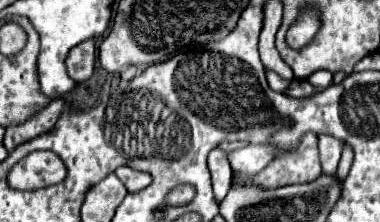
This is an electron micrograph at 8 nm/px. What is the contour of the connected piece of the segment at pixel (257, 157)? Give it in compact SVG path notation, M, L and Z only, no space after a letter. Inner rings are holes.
M252 144L252 146L246 146L246 148L240 148L240 150L232 152L228 156L228 160L230 160L230 166L232 166L236 176L240 176L240 174L250 176L250 174L260 172L266 164L270 164L272 156L274 156L272 146Z

